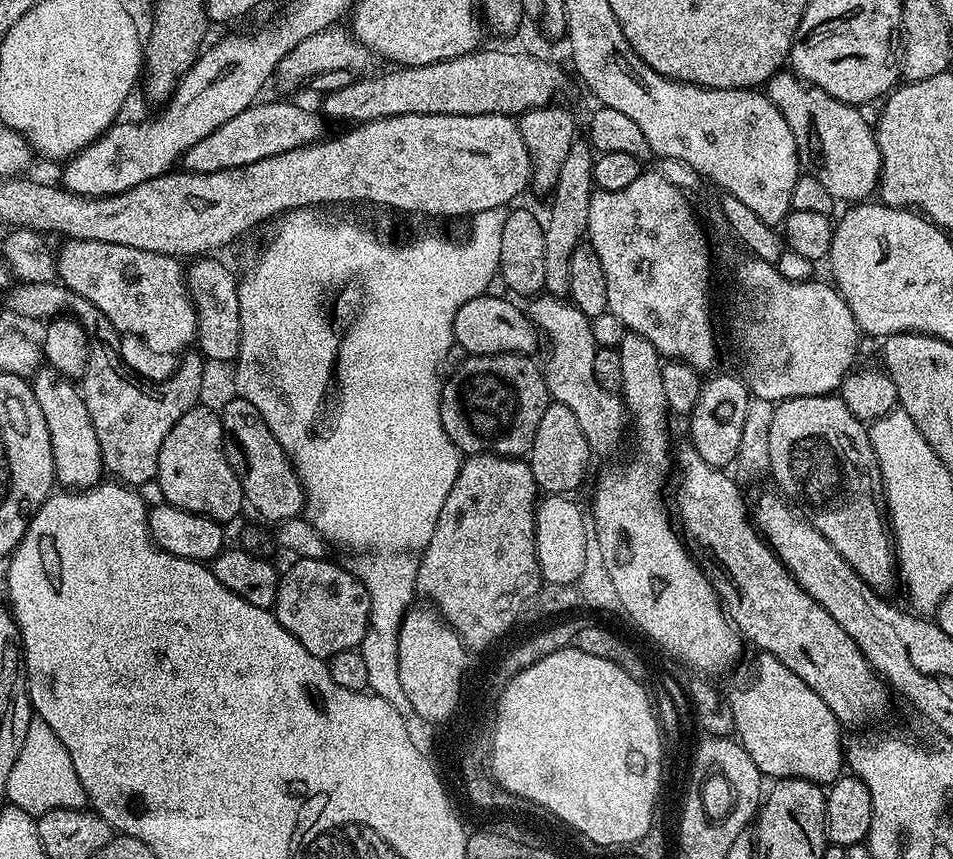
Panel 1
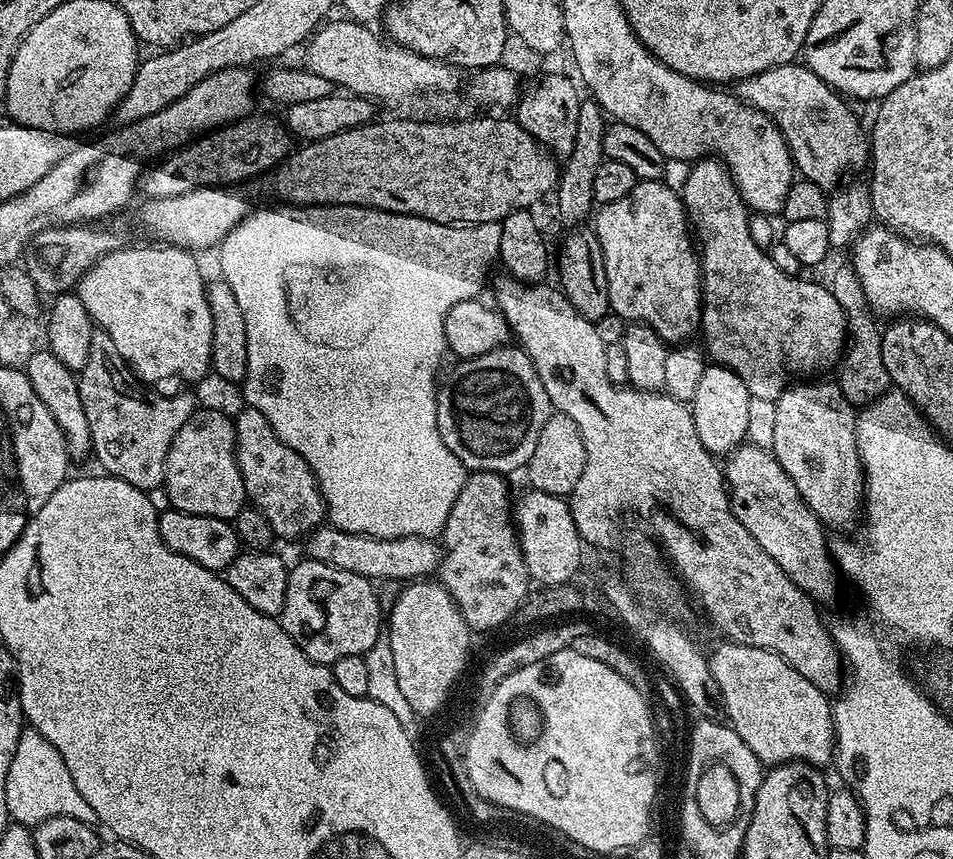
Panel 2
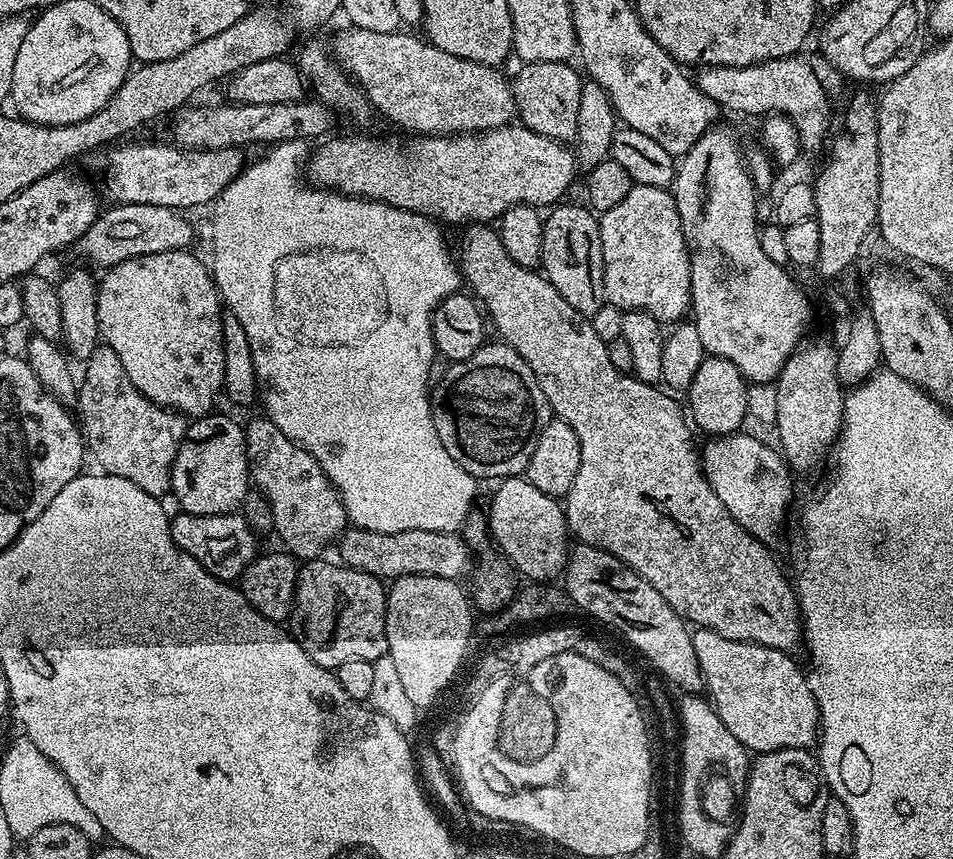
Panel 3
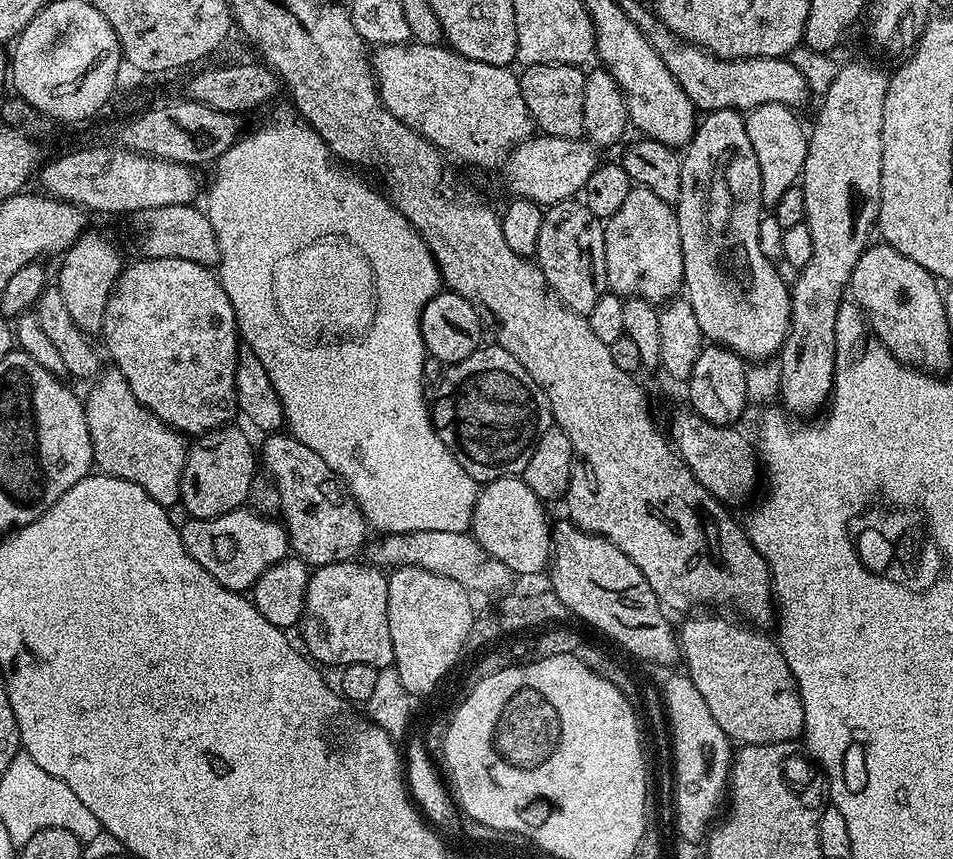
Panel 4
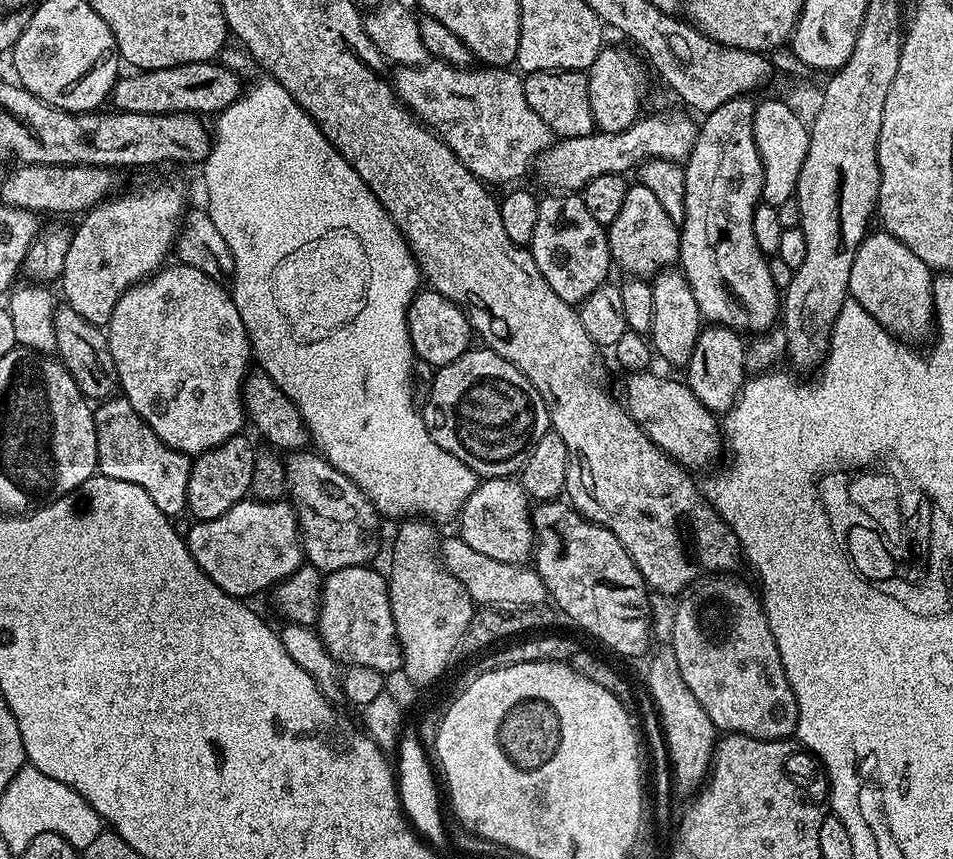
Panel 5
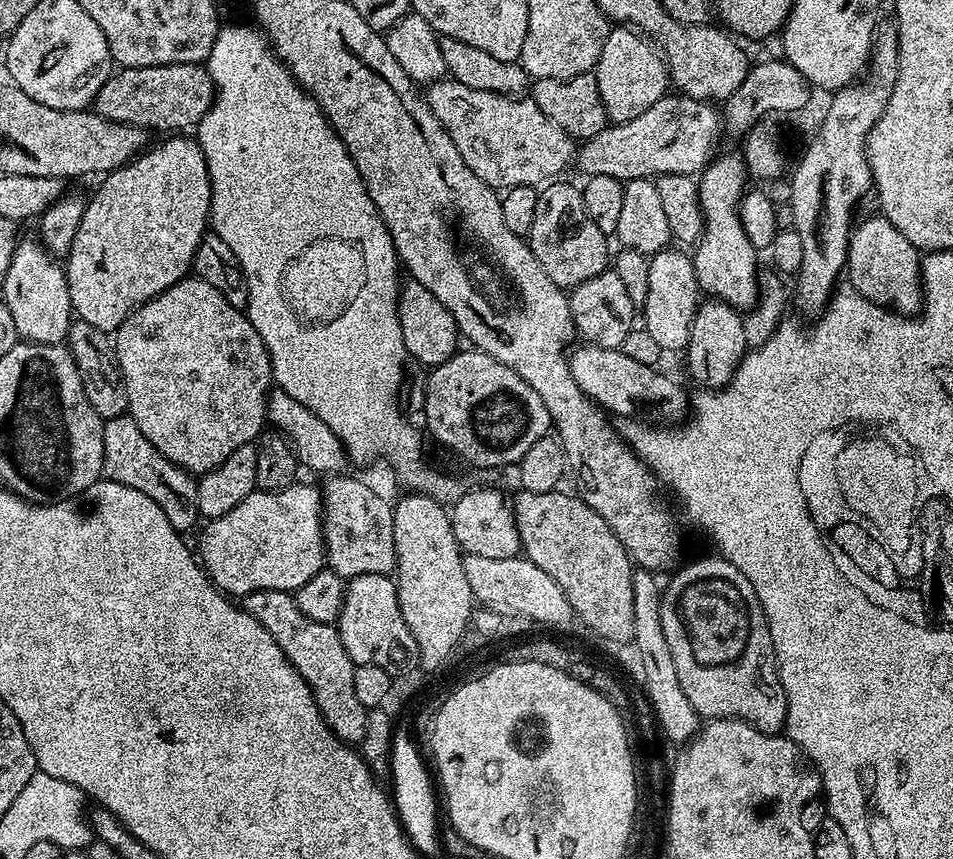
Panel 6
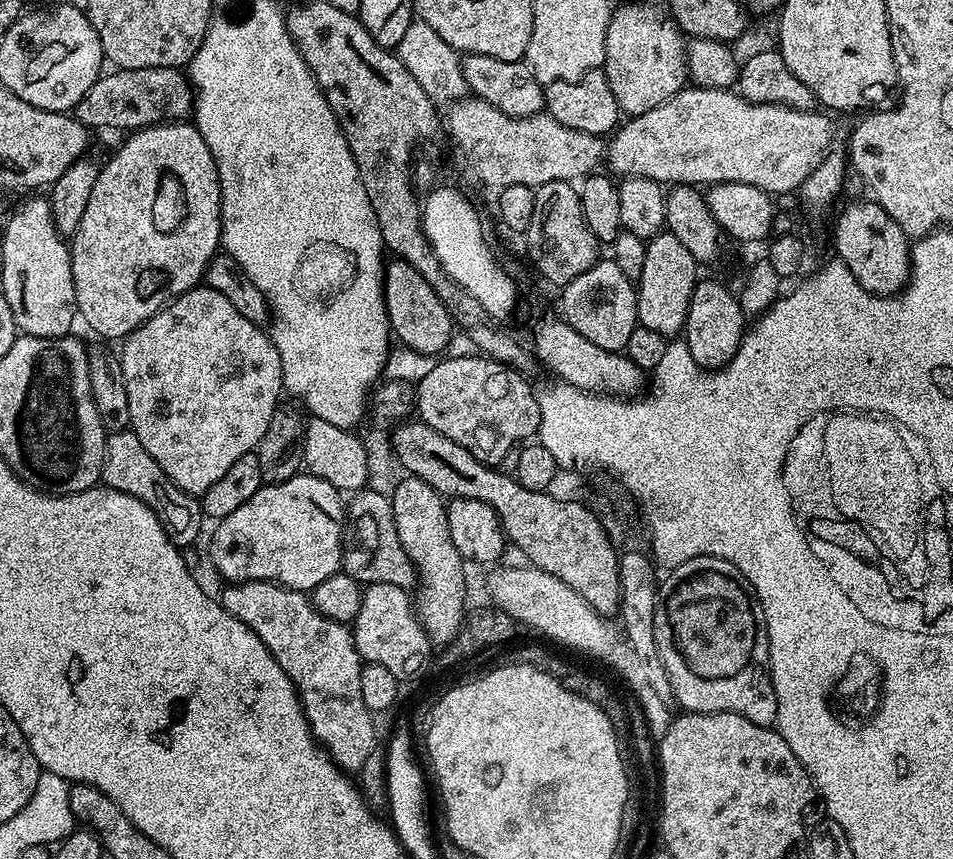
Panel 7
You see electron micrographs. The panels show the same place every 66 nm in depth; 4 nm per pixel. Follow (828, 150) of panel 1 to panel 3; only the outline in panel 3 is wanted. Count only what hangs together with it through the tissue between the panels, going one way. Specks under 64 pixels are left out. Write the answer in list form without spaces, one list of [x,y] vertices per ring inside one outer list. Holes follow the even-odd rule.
[[[767,60],[750,66],[704,66],[695,77],[696,85],[708,98],[720,105],[725,113],[741,112],[744,116],[764,118],[771,113],[787,116],[797,130],[801,149],[805,153],[825,147],[829,139],[828,127],[832,124],[832,108],[828,105],[828,92],[812,72],[804,72],[796,84],[788,84],[788,60]]]

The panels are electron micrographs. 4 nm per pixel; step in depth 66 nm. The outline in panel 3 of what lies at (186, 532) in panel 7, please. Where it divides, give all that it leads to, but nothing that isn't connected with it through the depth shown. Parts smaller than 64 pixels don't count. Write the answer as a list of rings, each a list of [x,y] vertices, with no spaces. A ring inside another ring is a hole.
[[[97,355],[87,361],[88,368],[82,372],[82,379],[78,384],[78,420],[82,425],[84,442],[87,451],[96,459],[96,464],[101,473],[126,478],[126,482],[134,482],[138,490],[146,490],[146,494],[159,498],[172,491],[172,463],[180,449],[180,443],[186,438],[189,421],[181,413],[173,412],[170,408],[164,408],[160,404],[150,402],[126,378],[126,370],[114,366],[111,355]]]

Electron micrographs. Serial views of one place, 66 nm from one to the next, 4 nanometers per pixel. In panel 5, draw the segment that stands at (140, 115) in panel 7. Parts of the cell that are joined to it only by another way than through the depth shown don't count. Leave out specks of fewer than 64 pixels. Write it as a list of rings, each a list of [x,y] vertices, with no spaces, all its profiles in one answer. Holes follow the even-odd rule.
[[[215,61],[186,63],[162,70],[134,72],[117,79],[110,97],[117,111],[130,113],[188,113],[207,116],[219,114],[243,93],[244,84],[230,70]]]

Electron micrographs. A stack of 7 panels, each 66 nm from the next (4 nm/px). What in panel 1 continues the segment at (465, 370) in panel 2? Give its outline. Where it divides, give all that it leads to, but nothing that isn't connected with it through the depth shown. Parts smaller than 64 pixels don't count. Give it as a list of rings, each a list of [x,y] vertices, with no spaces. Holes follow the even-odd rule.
[[[514,352],[474,356],[465,359],[465,364],[449,380],[447,377],[442,388],[440,413],[446,434],[461,453],[468,456],[491,454],[513,458],[531,453],[534,434],[538,434],[538,422],[542,422],[542,414],[546,414],[550,403],[541,365],[537,361],[535,364],[532,359],[531,355]]]

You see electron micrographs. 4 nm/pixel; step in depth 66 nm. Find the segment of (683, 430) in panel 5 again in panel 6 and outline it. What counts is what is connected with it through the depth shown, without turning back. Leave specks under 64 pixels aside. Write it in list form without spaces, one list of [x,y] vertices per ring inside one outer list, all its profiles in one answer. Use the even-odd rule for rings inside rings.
[[[587,342],[581,345],[581,348],[571,349],[568,357],[570,374],[574,374],[574,382],[578,382],[580,389],[594,403],[599,404],[605,413],[613,417],[644,418],[649,412],[653,421],[663,422],[668,426],[679,425],[689,415],[689,393],[684,393],[679,382],[660,372],[659,367],[642,366],[642,362],[629,358],[619,348],[603,348]]]

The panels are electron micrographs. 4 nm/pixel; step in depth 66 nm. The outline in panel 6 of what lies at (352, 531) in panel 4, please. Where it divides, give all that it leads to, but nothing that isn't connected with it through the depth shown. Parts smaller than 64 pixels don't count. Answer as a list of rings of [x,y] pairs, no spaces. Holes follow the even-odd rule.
[[[336,474],[322,484],[324,554],[327,567],[339,576],[362,574],[387,576],[396,570],[396,543],[391,503],[387,504],[374,489],[349,474]]]

